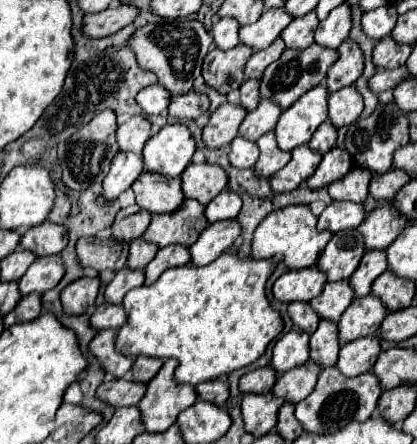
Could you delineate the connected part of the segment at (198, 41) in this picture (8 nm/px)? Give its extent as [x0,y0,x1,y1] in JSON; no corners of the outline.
[128,19,212,95]

